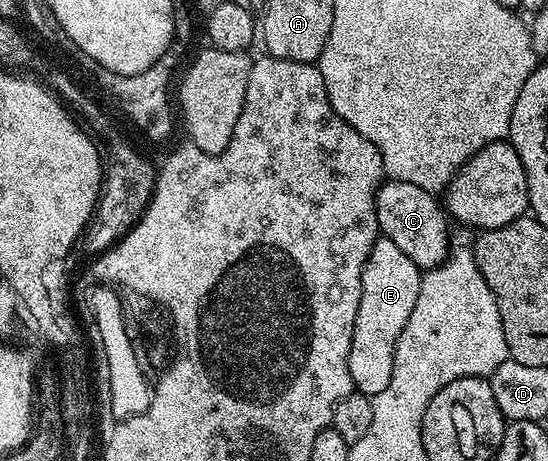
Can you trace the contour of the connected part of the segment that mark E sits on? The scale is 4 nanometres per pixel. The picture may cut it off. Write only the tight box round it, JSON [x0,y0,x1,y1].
[348,236,423,396]

